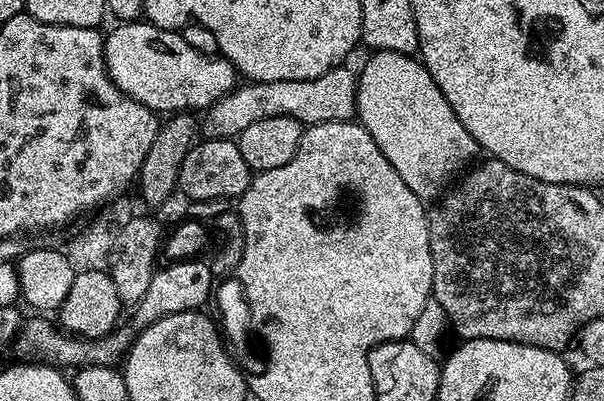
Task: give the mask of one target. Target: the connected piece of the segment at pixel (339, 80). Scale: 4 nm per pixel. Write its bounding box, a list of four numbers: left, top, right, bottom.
[202,65,358,139]

